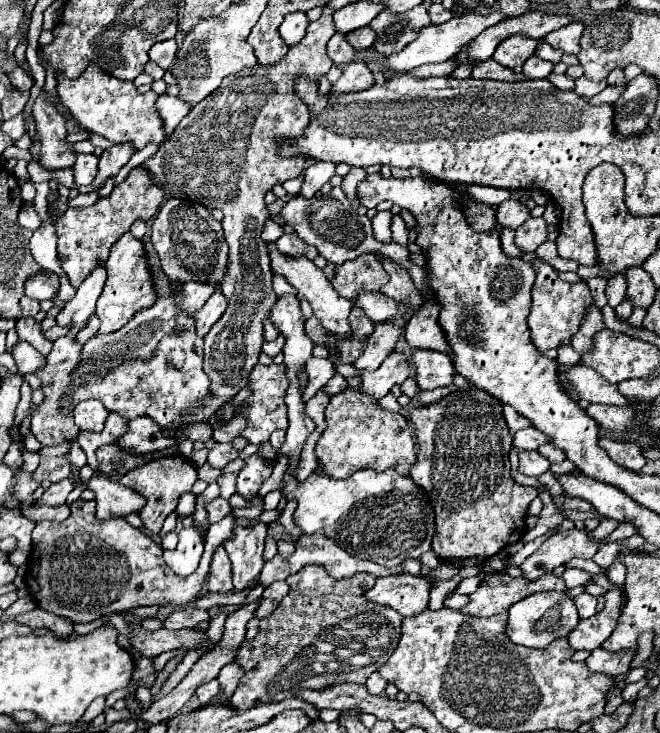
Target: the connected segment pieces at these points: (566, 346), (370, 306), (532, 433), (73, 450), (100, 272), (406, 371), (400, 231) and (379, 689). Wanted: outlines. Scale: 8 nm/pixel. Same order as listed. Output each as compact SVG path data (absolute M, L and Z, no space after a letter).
M562 343L558 347L558 363L560 365L568 365L568 363L578 363L580 355L574 351L574 347L570 343Z
M360 291L356 305L360 305L364 309L364 313L368 315L368 319L380 323L384 319L394 317L396 313L406 313L406 315L416 315L416 311L412 311L410 307L406 307L404 303L396 303L396 299L386 297L384 293L368 293L368 291Z
M536 427L520 429L514 433L514 445L518 449L538 449L542 443L548 443L548 437L540 433Z
M68 441L70 443L70 451L68 451L68 461L70 461L70 465L74 467L74 469L80 469L80 467L84 467L86 465L86 455L84 455L84 451L80 449L80 445L76 443L76 441Z
M96 267L88 279L78 287L76 297L64 305L64 309L56 317L56 325L68 327L68 337L74 339L78 331L88 323L88 319L94 315L96 301L104 289L106 283L106 271L104 267Z
M392 351L388 359L376 371L362 371L362 387L368 395L382 399L394 385L400 385L412 371L408 357L400 351Z
M400 215L392 217L392 241L406 247L408 245L408 225L404 223L404 219Z
M374 671L374 673L368 677L368 681L366 681L366 689L368 689L370 695L380 695L380 693L384 693L386 685L388 685L388 681L386 681L378 671Z

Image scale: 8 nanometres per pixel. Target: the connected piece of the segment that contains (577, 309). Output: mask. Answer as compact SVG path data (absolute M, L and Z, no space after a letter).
M534 259L532 267L536 271L536 281L532 285L532 305L528 313L528 327L530 327L530 337L540 351L558 347L562 341L570 341L570 337L576 333L576 327L580 325L580 315L584 315L588 303L592 303L590 289L584 281L580 283L566 283L558 277L558 271L542 261Z

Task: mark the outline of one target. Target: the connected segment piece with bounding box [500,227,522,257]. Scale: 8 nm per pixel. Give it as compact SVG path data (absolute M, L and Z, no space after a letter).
M502 227L502 229L504 229L504 231L502 231L502 237L500 237L500 241L502 241L502 251L504 251L506 255L510 255L510 257L522 255L522 253L518 251L518 247L514 247L514 231L508 229L508 227Z

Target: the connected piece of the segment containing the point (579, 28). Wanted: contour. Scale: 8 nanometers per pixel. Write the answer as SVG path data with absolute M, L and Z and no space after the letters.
M574 21L574 23L568 23L568 25L560 27L558 31L548 33L544 39L546 39L554 49L562 49L564 53L578 55L578 53L582 51L582 47L580 47L582 31L584 31L584 23Z

